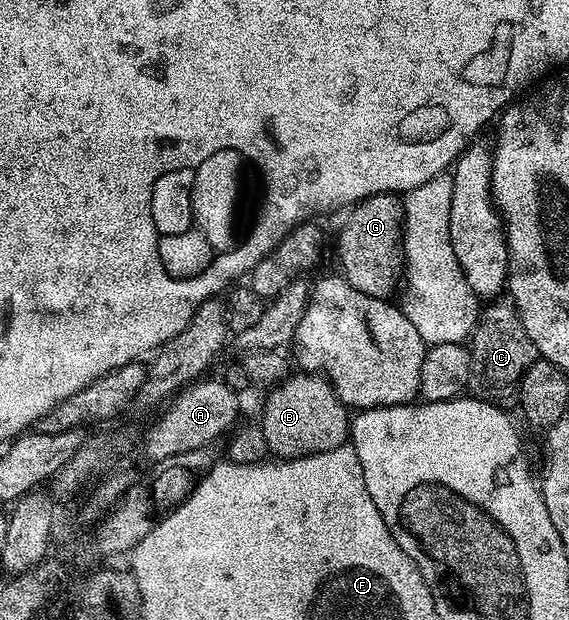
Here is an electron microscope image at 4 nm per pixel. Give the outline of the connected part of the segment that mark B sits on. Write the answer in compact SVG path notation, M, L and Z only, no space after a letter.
M304 370L298 373L298 376L294 374L285 376L280 383L268 389L269 397L265 400L265 413L259 417L263 438L267 438L270 453L283 460L294 460L297 456L310 456L327 450L335 450L350 439L351 412L337 397L337 391L333 389L332 384L320 374L310 374Z

